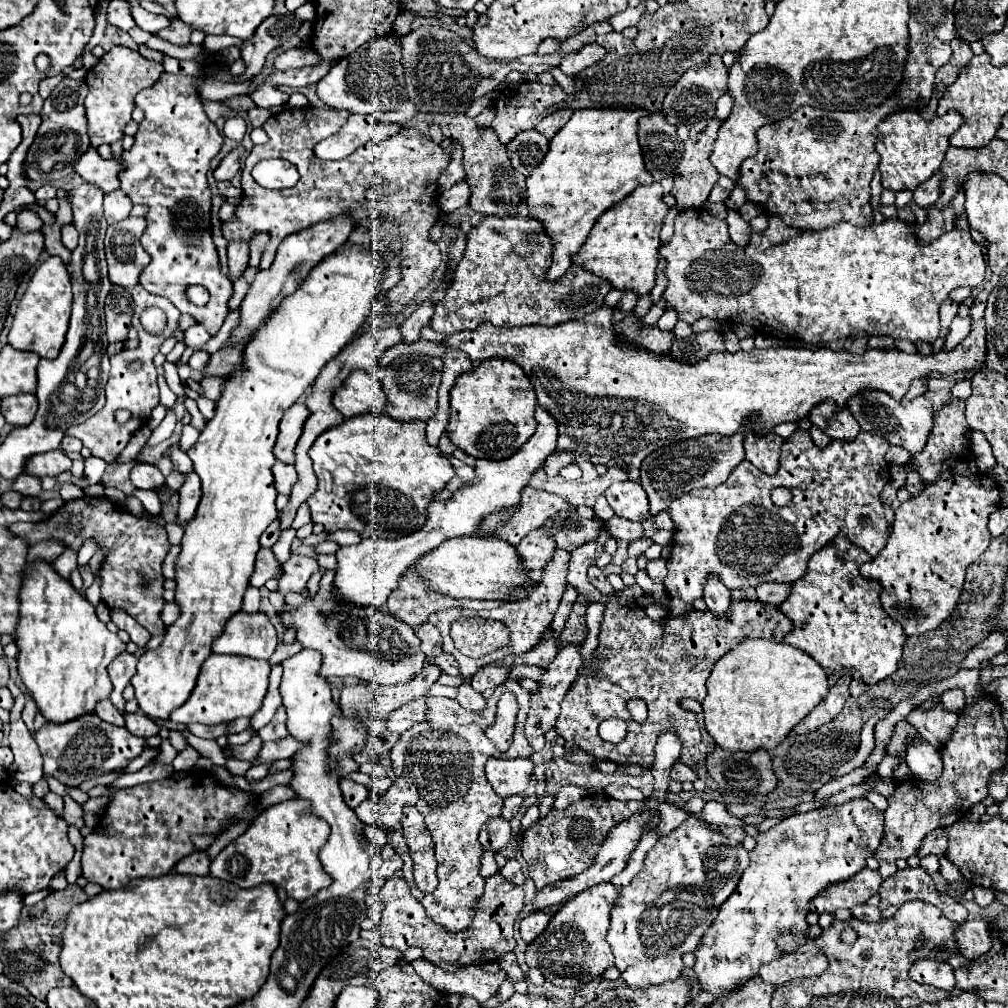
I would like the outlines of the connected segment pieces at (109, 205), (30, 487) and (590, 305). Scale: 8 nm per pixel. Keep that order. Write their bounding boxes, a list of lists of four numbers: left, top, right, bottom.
[[103,189,133,223],[13,475,43,497],[431,217,613,335]]

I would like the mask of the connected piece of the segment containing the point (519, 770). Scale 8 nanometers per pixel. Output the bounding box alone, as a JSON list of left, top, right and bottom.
[485,757,535,797]

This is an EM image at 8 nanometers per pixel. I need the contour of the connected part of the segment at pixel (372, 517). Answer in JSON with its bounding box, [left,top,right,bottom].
[307,413,455,537]

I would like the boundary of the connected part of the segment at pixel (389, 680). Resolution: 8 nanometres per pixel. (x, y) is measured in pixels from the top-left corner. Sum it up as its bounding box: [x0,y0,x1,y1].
[279,571,427,685]

